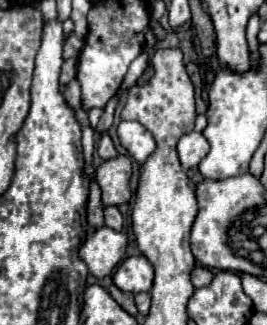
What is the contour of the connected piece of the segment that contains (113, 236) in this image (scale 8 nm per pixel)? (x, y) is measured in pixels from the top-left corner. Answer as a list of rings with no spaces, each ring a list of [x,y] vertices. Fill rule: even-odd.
[[[102,226],[88,236],[88,240],[80,250],[80,256],[96,278],[104,278],[112,274],[112,270],[124,258],[126,244],[128,244],[126,232],[118,232],[108,226]]]

